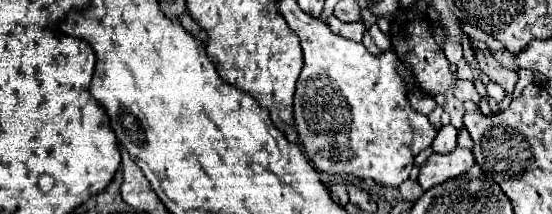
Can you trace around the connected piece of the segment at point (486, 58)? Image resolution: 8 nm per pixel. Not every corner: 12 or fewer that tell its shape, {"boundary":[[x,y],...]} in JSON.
{"boundary":[[476,42],[484,52],[482,72],[506,92],[516,86],[518,74],[508,70],[486,52],[486,44]]}

